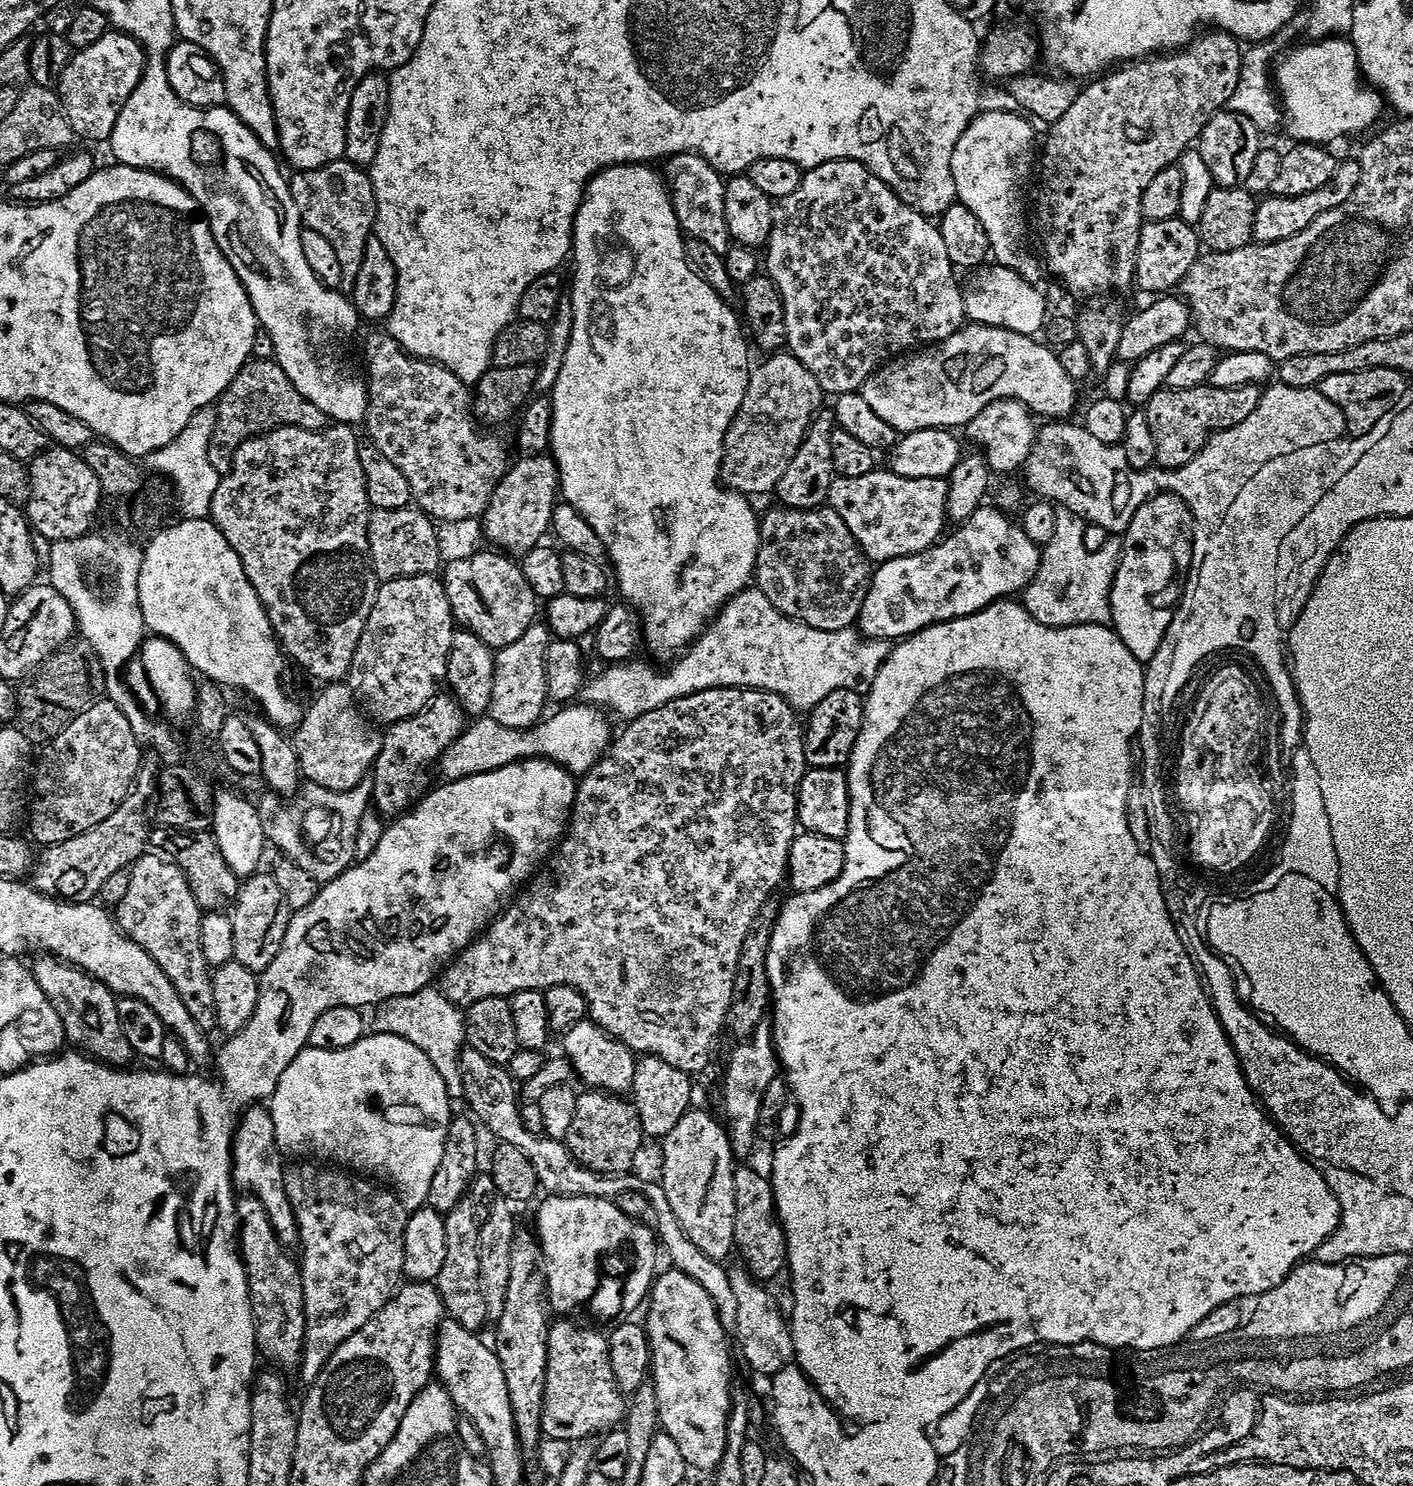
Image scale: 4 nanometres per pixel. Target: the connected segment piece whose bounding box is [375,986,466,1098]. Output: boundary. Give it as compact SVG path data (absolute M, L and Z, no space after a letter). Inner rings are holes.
M429 986L420 992L406 994L398 998L384 1000L375 1009L377 1033L386 1036L406 1038L413 1046L418 1046L434 1066L438 1066L438 1074L442 1074L442 1082L446 1082L446 1090L453 1098L464 1095L463 1072L460 1069L460 1053L466 1047L464 1034L465 1013L457 1005L444 997L439 987Z

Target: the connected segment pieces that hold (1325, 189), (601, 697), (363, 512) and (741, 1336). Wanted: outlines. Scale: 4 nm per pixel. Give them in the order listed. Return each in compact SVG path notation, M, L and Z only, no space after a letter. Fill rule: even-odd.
M1352 158L1345 162L1337 163L1334 176L1330 182L1325 182L1318 190L1311 191L1310 194L1302 194L1296 198L1286 198L1285 196L1269 195L1261 199L1256 206L1256 217L1254 218L1253 237L1257 244L1273 244L1274 242L1286 242L1286 238L1294 238L1294 234L1302 234L1306 226L1318 222L1322 214L1350 202L1354 190L1358 190L1360 181L1359 159Z
M752 586L737 593L721 608L719 616L688 645L679 657L681 660L673 668L659 672L648 664L613 663L604 668L605 672L597 680L589 679L585 683L582 700L585 705L599 708L613 717L621 716L624 722L631 722L650 710L658 710L662 705L678 698L686 698L690 694L715 688L756 688L759 692L778 694L788 701L797 713L808 714L836 690L845 688L860 692L871 686L878 678L884 663L890 658L893 647L893 641L865 638L855 627L837 632L814 630L801 624L799 620L784 616L772 605L770 598L766 598L766 594Z
M333 423L323 432L311 432L305 428L275 428L264 436L256 436L253 440L247 440L232 459L232 471L220 481L218 490L214 494L210 517L216 529L226 538L226 542L230 542L234 554L238 554L248 575L248 581L254 586L283 651L291 659L293 656L314 679L322 680L321 682L340 682L347 677L354 662L354 654L358 650L358 642L362 642L362 634L366 630L370 610L374 610L378 591L378 581L376 572L372 568L370 542L368 541L370 505L366 494L366 478L362 474L362 462L358 458L360 440L352 432L355 431L347 424Z
M743 1267L732 1268L730 1275L735 1297L738 1298L737 1324L734 1327L734 1340L740 1343L745 1360L760 1376L777 1376L783 1368L793 1363L796 1347L792 1341L792 1330L787 1315L780 1313L776 1300L767 1292L765 1285Z

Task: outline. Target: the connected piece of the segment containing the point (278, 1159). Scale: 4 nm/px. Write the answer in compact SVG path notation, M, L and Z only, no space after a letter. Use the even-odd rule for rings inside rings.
M264 1106L249 1107L241 1115L236 1138L232 1141L232 1183L241 1193L256 1196L258 1202L266 1206L266 1214L270 1214L270 1222L278 1234L280 1243L292 1246L299 1241L300 1231L296 1225L292 1203L286 1194L285 1171L286 1160L276 1145L271 1111Z

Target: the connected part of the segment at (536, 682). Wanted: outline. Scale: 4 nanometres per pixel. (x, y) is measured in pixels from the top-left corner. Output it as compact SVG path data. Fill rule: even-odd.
M537 622L510 646L496 652L494 666L494 694L490 719L502 722L510 730L534 728L545 719L544 707L549 707L550 701L546 690L546 654L553 642L552 629L547 623Z

